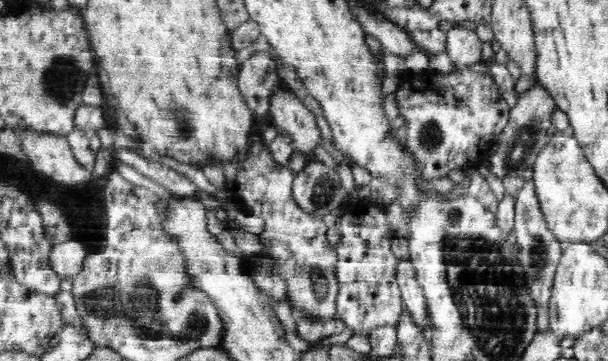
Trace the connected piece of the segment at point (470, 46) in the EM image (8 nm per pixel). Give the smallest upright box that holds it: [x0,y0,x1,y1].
[445,27,482,67]

